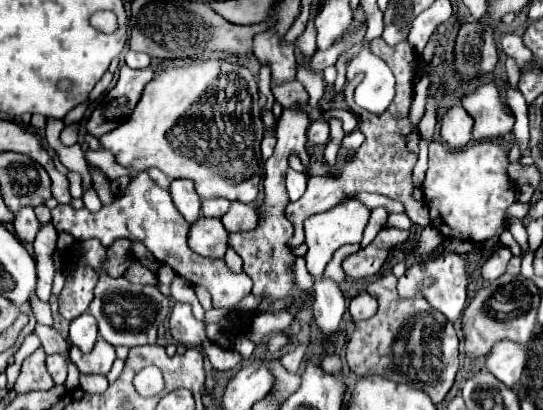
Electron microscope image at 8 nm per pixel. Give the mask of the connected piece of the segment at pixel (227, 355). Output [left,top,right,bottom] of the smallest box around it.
[203,343,241,371]

